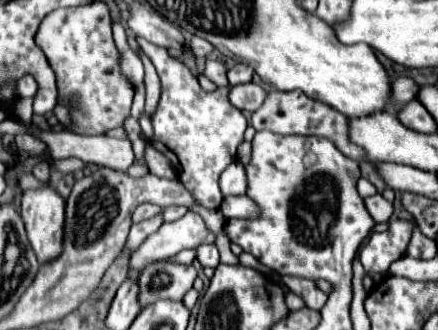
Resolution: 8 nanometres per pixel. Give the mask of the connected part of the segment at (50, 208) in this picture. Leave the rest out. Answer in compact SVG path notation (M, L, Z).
M50 186L40 190L26 190L22 196L22 220L26 224L28 242L40 264L48 264L62 254L64 238L64 198Z

